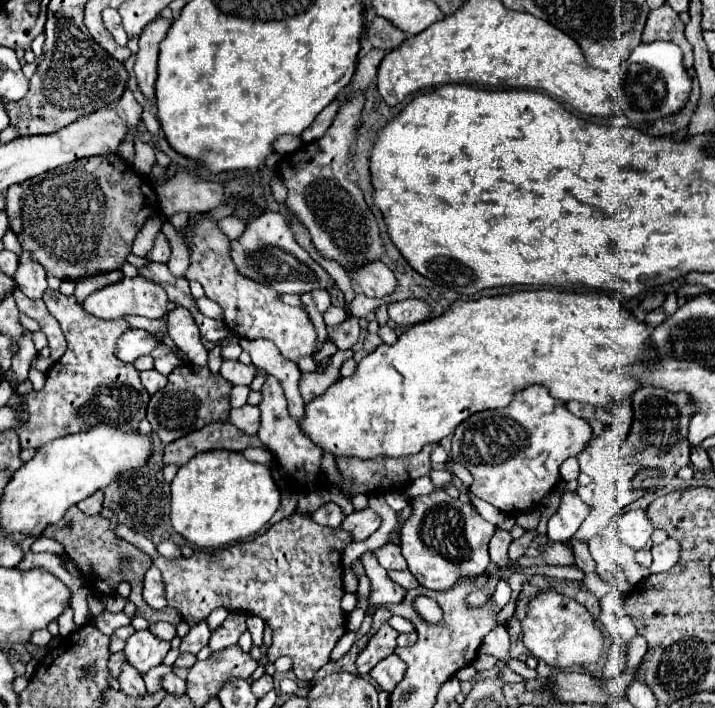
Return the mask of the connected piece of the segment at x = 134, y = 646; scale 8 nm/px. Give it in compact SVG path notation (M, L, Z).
M148 629L136 631L134 635L130 635L126 639L126 647L124 647L126 661L134 669L138 669L140 675L146 675L152 667L160 665L168 651L170 651L170 641L158 639Z

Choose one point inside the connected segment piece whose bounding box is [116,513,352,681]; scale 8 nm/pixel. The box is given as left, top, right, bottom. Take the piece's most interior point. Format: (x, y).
(291, 575)

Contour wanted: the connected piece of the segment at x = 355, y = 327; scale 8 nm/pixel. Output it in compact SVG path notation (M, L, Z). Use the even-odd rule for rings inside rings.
M350 315L350 317L346 317L344 323L340 323L336 327L328 327L328 337L338 345L338 349L350 349L350 347L354 347L358 337L360 337L358 317Z

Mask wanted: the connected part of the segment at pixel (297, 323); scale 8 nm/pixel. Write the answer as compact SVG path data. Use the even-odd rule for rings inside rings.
M198 221L186 279L196 279L204 287L206 297L220 303L224 309L224 321L236 335L244 339L270 339L278 347L280 355L288 361L312 357L318 349L318 335L308 313L302 307L292 307L278 301L278 293L274 289L248 281L248 277L240 277L232 261L228 261L228 245L230 241L218 231L216 221Z

